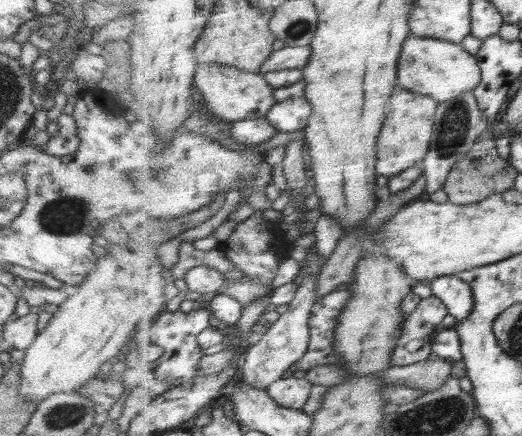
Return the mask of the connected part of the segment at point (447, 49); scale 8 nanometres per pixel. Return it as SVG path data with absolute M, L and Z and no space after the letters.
M411 35L405 42L401 58L398 86L420 94L431 94L440 103L473 92L483 81L481 62L462 43Z

